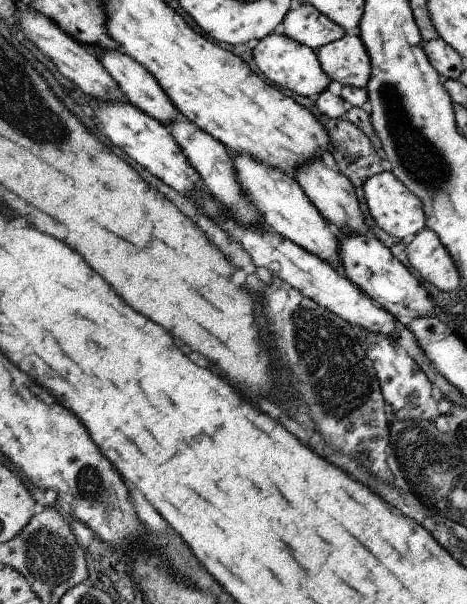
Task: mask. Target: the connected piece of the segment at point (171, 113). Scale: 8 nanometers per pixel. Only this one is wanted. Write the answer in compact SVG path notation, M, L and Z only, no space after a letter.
M93 47L92 51L101 60L101 64L105 66L105 70L107 70L111 78L117 82L117 86L121 88L126 99L135 108L145 112L145 114L166 126L171 126L173 122L177 122L177 118L179 118L177 108L169 100L169 96L165 94L165 90L161 88L159 82L151 76L150 72L147 72L144 66L141 66L139 62L133 60L129 55L123 54L119 49L101 50L100 48Z

